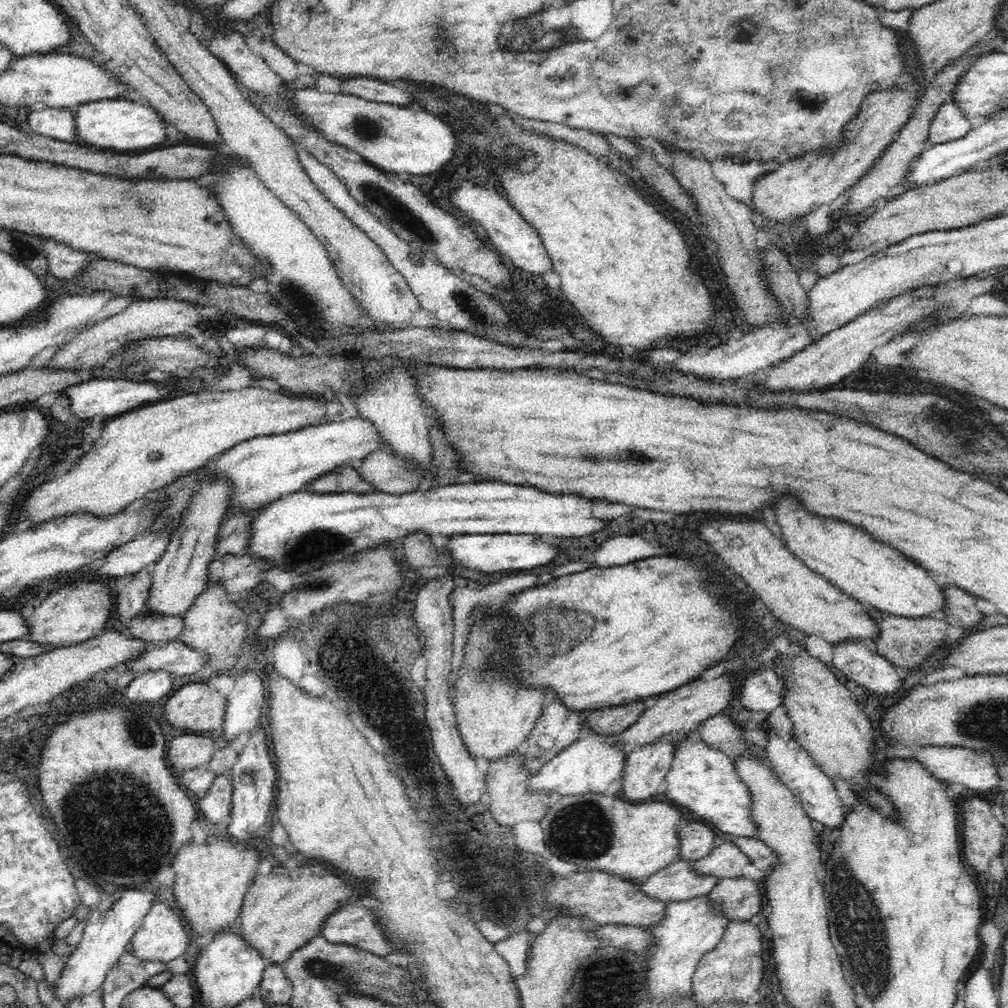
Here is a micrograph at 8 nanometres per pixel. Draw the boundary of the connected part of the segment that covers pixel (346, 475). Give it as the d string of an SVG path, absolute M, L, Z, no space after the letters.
M348 465L336 467L328 474L308 483L302 490L316 494L342 494L343 492L366 494L379 491L361 478L357 469Z

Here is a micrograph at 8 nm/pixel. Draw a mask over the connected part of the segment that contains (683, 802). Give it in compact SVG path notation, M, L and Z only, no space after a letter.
M688 734L675 748L674 760L663 784L666 800L688 810L704 824L718 828L734 836L752 838L756 827L750 816L751 796L749 788L736 775L733 757L718 748L712 748L700 737Z

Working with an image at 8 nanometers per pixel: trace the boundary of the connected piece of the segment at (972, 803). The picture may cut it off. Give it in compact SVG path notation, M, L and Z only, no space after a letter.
M988 796L984 800L980 798L968 798L962 804L962 834L964 834L963 858L966 858L968 866L976 872L988 872L990 862L994 856L1002 852L1007 837L1004 825L998 823L992 816L992 801Z

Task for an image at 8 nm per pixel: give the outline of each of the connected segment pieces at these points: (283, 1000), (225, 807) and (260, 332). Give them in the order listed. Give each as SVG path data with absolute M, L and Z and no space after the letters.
M322 862L322 864L304 864L304 866L294 867L294 870L286 869L286 867L276 867L278 872L272 872L268 876L260 875L255 878L251 887L248 889L244 897L244 904L239 914L237 923L242 932L243 939L262 953L263 958L268 965L264 969L262 980L258 986L257 994L268 1005L288 1004L293 993L293 984L283 971L283 962L301 946L304 946L311 938L319 934L320 927L324 924L324 920L328 920L333 912L339 910L344 905L340 902L340 898L350 898L350 896L358 896L362 890L356 884L350 884L348 880L340 878L335 868L331 864Z
M218 776L205 796L197 802L202 814L213 824L225 825L232 808L232 776Z
M248 324L244 328L231 328L225 338L237 349L266 347L282 354L293 353L292 340L270 325Z

